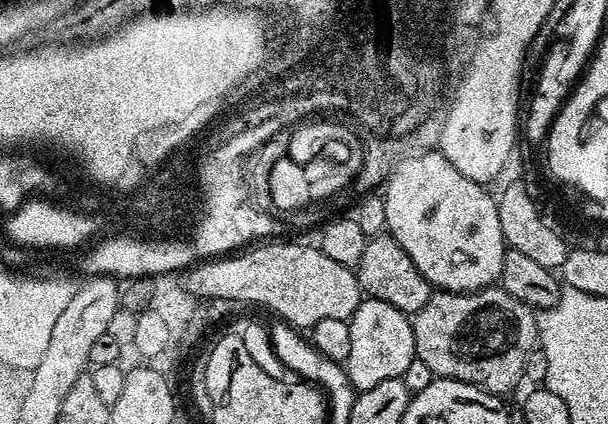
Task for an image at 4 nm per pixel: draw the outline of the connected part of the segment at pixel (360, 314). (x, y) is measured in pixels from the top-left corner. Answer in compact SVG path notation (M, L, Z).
M381 299L360 300L349 318L349 355L345 362L352 390L362 391L385 379L402 377L405 367L409 367L416 356L411 322L408 314L397 311L397 307L389 303L381 303Z

